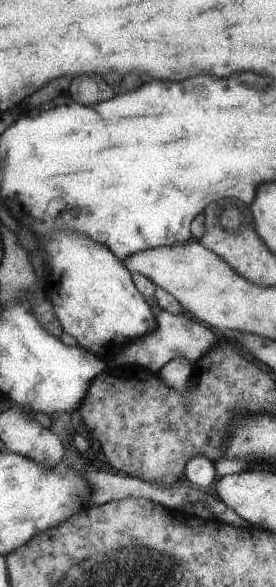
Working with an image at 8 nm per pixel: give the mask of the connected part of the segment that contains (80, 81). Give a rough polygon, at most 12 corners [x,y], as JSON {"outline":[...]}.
{"outline":[[93,73],[75,77],[69,93],[75,103],[93,105],[113,95]]}

